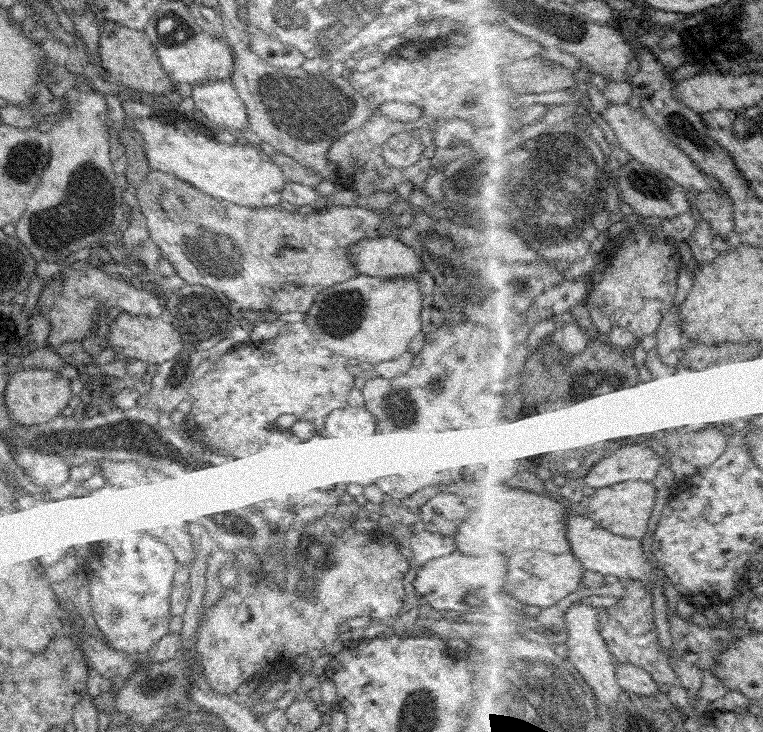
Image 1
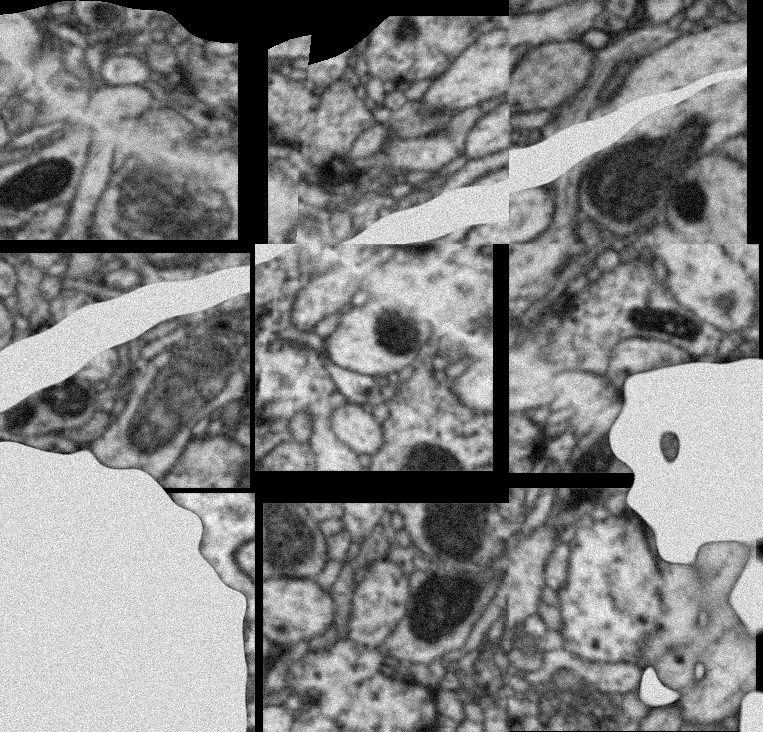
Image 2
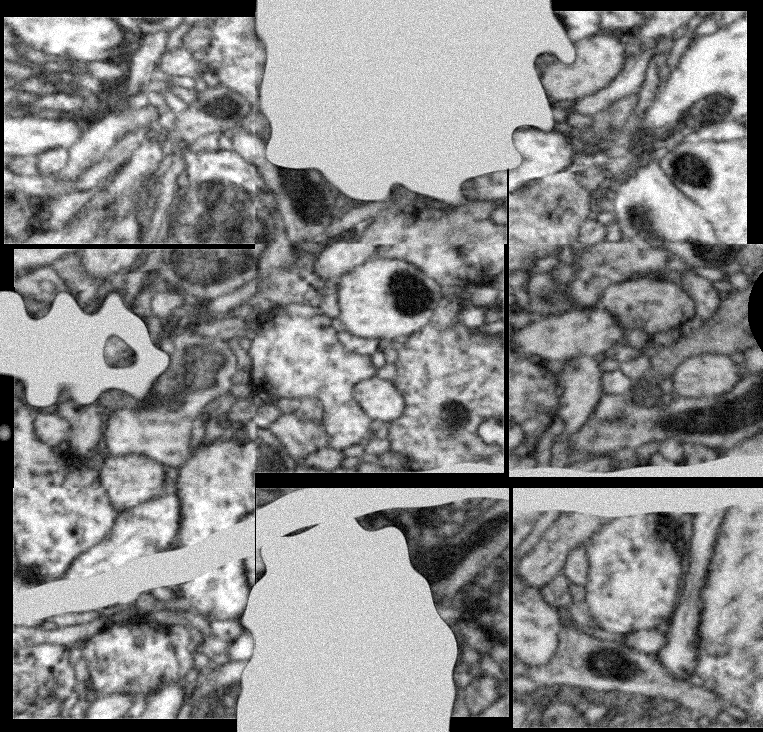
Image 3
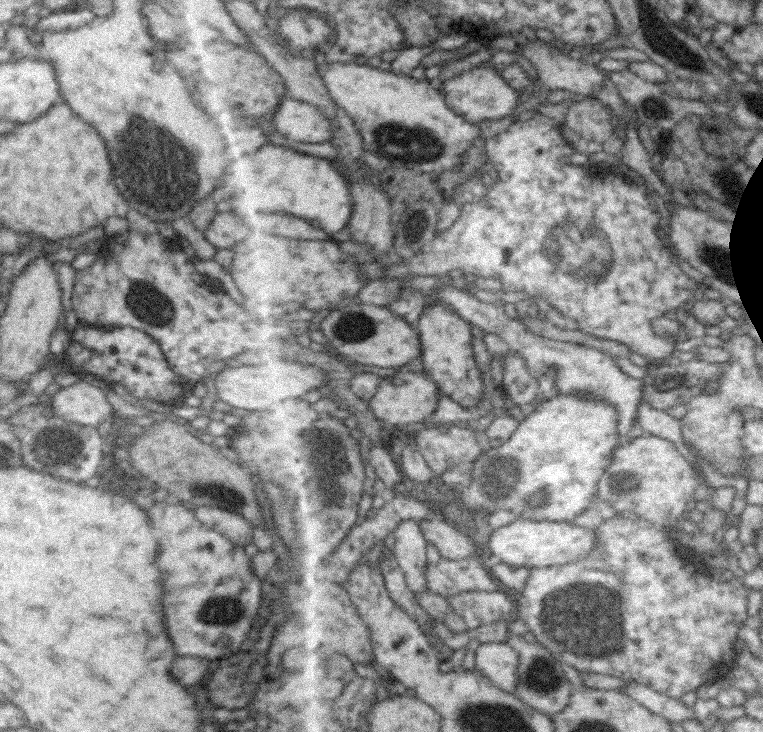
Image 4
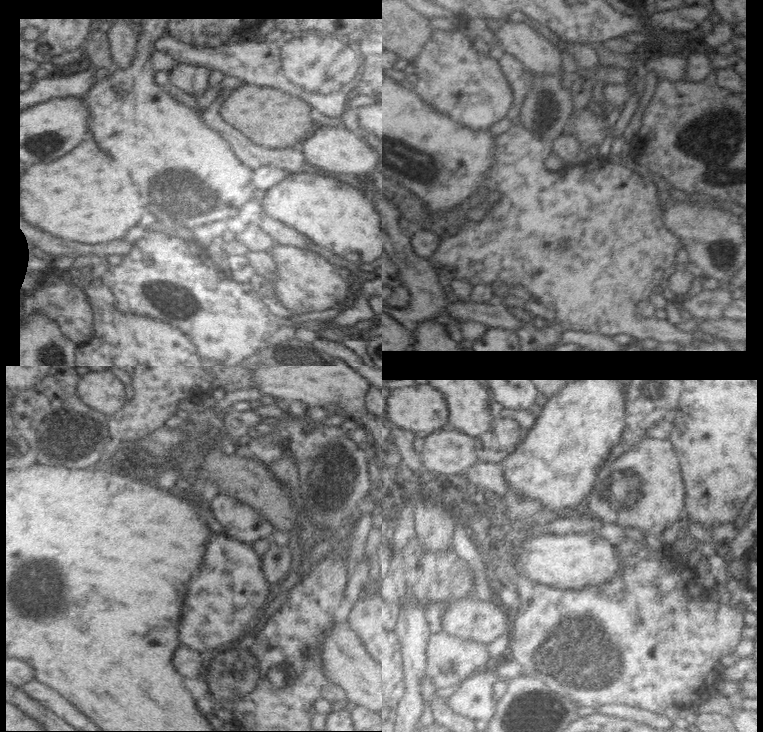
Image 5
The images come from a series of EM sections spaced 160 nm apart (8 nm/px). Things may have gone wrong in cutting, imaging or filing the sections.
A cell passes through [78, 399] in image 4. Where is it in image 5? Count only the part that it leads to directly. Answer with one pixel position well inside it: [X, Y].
[105, 392]

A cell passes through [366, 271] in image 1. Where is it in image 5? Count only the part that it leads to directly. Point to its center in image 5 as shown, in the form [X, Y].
[469, 409]

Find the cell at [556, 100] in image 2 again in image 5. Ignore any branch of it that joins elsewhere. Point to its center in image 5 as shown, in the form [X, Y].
[277, 120]

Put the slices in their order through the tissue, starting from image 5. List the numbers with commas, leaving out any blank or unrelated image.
5, 4, 2, 3, 1

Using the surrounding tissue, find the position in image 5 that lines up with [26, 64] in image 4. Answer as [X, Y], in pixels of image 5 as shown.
[36, 113]

